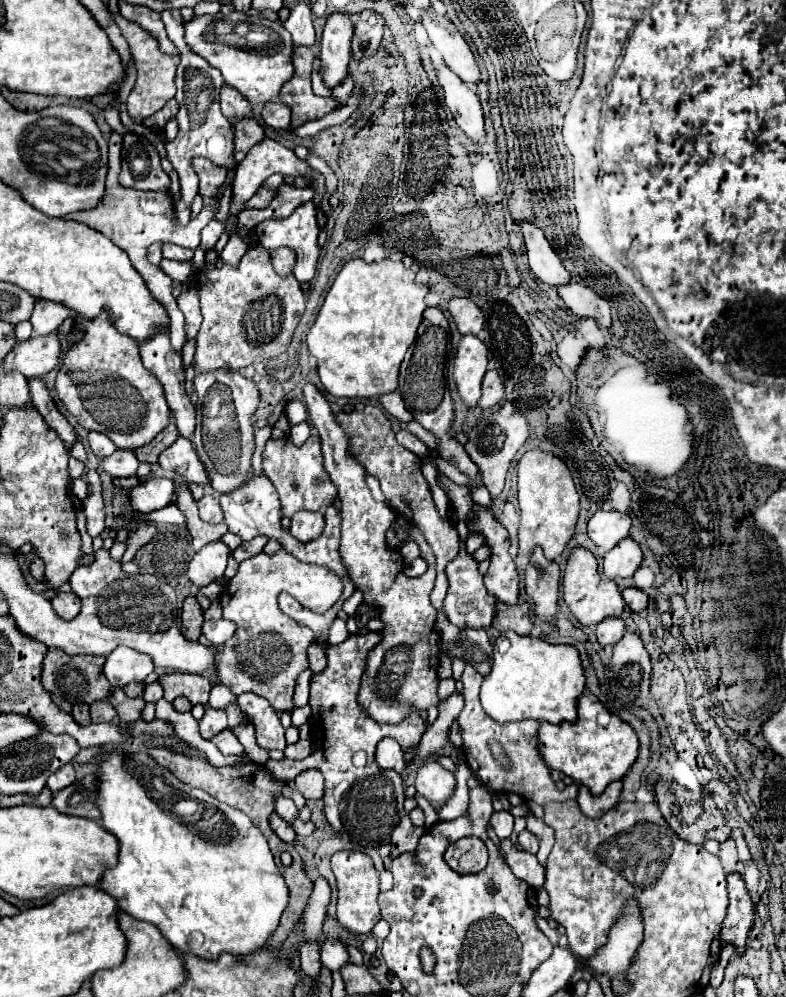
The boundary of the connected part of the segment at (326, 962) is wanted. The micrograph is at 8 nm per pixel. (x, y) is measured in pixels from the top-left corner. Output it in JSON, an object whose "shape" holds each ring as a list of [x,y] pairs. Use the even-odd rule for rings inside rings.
{"shape":[[[325,940],[321,944],[321,962],[331,972],[341,970],[345,964],[349,964],[349,952],[347,946],[339,940]]]}

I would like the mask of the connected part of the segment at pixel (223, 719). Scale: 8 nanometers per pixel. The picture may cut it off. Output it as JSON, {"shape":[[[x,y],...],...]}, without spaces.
{"shape":[[[207,708],[201,722],[198,722],[201,736],[205,740],[209,740],[211,736],[215,736],[217,732],[228,728],[227,714],[225,710],[215,710],[215,708]]]}

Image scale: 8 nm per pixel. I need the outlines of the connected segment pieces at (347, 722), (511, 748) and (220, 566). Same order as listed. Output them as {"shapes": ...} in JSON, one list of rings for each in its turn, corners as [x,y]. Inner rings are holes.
{"shapes":[[[[377,632],[369,634],[351,634],[345,642],[341,644],[327,644],[325,654],[327,654],[327,668],[323,672],[317,672],[311,678],[311,696],[309,696],[309,706],[313,708],[309,726],[311,726],[311,740],[315,744],[315,752],[305,758],[305,760],[267,760],[265,768],[267,772],[279,780],[279,782],[289,782],[297,774],[309,768],[321,770],[325,778],[325,816],[327,822],[333,826],[333,830],[347,834],[353,844],[359,846],[379,846],[389,840],[395,824],[407,814],[403,808],[403,786],[401,778],[397,772],[391,770],[381,770],[375,762],[375,746],[391,736],[401,744],[401,750],[407,752],[415,748],[427,730],[425,720],[417,712],[411,712],[411,716],[403,724],[377,724],[371,720],[367,714],[361,712],[355,696],[359,690],[359,680],[363,674],[363,660],[367,652],[379,642],[381,636]],[[355,750],[365,750],[367,752],[367,766],[365,768],[355,768],[351,764],[351,754]]],[[[465,666],[465,672],[461,676],[465,708],[459,714],[457,724],[459,724],[461,738],[463,738],[463,750],[465,750],[463,754],[465,754],[465,760],[467,760],[469,768],[471,768],[471,772],[481,780],[481,784],[485,784],[493,792],[517,792],[525,800],[535,800],[541,806],[547,800],[555,800],[555,802],[575,800],[579,786],[571,784],[565,790],[557,790],[555,782],[551,780],[551,768],[547,764],[543,764],[545,760],[543,760],[543,756],[539,752],[539,744],[537,744],[539,722],[521,720],[519,724],[515,724],[515,722],[499,724],[497,720],[491,720],[491,716],[487,716],[487,712],[483,712],[479,697],[483,680],[483,676],[473,666]],[[491,738],[495,738],[501,744],[501,748],[505,750],[505,754],[509,756],[509,760],[511,760],[509,770],[499,766],[499,760],[493,756],[493,752],[489,748]]],[[[221,540],[209,542],[205,544],[191,560],[189,564],[189,580],[195,586],[207,586],[211,582],[215,582],[217,578],[223,576],[225,568],[227,568],[227,560],[229,560],[229,546],[223,544]]]]}

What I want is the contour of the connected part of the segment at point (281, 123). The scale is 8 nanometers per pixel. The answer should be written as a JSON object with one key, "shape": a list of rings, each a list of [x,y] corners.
{"shape":[[[275,100],[275,102],[263,104],[261,118],[267,126],[271,126],[275,130],[285,130],[289,126],[289,120],[291,120],[291,110],[285,104]]]}

